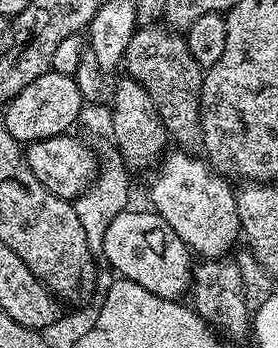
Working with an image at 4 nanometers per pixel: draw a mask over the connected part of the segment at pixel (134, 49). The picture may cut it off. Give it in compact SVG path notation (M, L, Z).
M142 25L128 41L124 71L152 97L166 134L183 151L198 153L202 146L202 77L204 69L192 57L185 38L166 25Z

